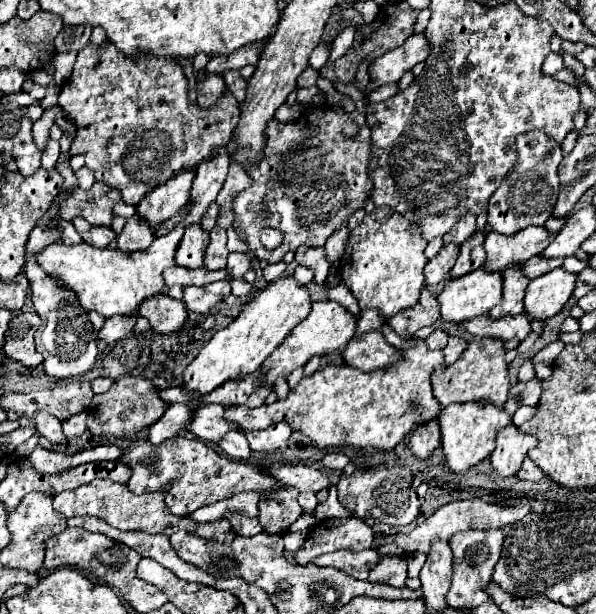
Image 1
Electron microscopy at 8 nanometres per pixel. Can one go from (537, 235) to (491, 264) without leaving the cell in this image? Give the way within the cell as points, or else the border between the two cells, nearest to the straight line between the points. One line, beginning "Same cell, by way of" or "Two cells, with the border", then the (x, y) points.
Same cell, by way of (512, 245)

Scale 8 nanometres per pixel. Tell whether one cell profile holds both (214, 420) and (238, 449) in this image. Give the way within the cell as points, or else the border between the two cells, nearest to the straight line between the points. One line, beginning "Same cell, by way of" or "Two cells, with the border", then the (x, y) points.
Two cells, with the border (218, 443), (225, 436), (225, 433), (230, 432), (230, 430), (241, 431)

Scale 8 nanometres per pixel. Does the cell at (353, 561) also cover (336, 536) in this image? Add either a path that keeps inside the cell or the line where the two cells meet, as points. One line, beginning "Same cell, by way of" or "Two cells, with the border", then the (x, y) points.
Two cells, with the border (313, 563), (313, 561), (318, 556), (323, 556), (324, 554), (329, 554), (340, 550), (360, 551), (367, 550), (368, 548), (373, 548)

